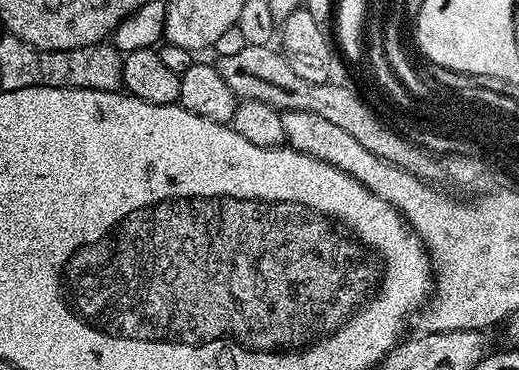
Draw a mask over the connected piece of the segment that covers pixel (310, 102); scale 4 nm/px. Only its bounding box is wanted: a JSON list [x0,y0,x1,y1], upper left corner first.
[216,45,443,183]

